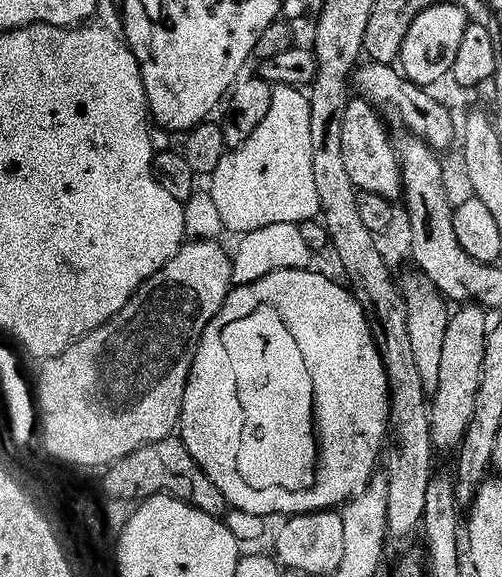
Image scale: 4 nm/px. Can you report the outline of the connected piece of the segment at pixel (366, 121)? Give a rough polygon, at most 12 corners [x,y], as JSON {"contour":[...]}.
{"contour":[[347,101],[345,170],[359,192],[398,201],[403,171],[380,113]]}

